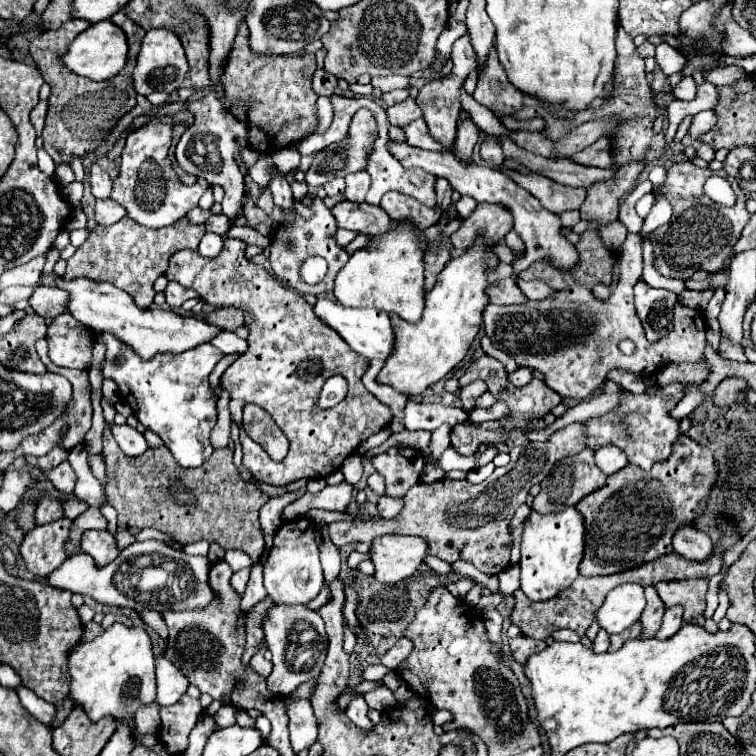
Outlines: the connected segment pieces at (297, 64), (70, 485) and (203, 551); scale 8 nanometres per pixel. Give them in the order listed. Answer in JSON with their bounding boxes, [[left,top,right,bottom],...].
[[222,24,316,154],[46,460,76,494],[183,540,209,556]]

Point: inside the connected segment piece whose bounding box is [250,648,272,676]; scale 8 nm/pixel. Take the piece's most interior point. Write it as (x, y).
(259, 663)

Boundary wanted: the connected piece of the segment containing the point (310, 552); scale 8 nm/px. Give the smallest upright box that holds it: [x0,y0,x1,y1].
[264,518,324,604]

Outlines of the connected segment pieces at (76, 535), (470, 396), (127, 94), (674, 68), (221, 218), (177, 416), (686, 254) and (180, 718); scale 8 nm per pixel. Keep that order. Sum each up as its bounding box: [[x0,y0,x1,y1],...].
[[68,508,108,554],[460,380,486,410],[30,12,144,164],[656,42,684,76],[206,214,230,236],[94,334,224,468],[650,162,750,280],[158,696,202,754]]

